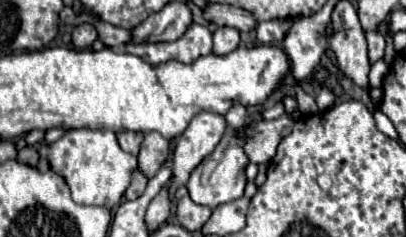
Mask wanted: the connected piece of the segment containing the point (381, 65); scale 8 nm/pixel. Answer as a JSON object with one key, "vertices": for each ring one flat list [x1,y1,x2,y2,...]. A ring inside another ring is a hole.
{"vertices":[[382,59,375,62,369,72,369,85,372,87,381,87,388,71,389,66]]}

